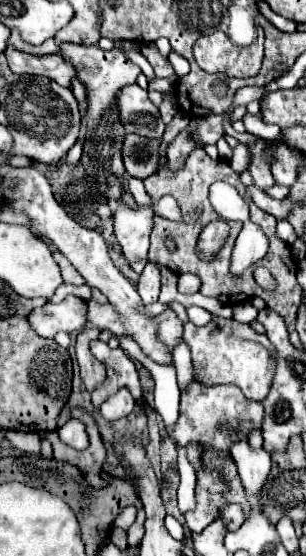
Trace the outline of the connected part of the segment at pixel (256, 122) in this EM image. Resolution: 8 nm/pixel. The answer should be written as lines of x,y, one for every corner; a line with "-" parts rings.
246,113
244,115
244,125
246,125
246,131
260,137
260,139
268,139
268,141
274,141
278,135
280,135
280,129
276,125
270,125
262,119
262,115
252,115
252,113

